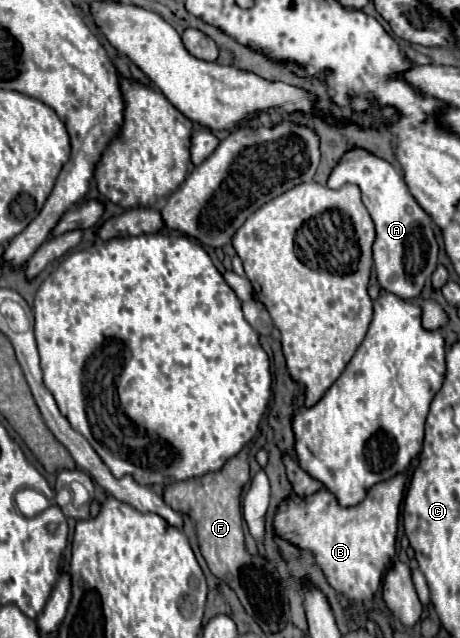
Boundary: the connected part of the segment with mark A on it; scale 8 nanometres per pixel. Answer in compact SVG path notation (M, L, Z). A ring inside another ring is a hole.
M354 148L344 154L340 164L332 170L328 186L336 190L344 184L356 184L360 188L362 202L374 220L376 240L372 246L372 258L378 284L382 286L382 290L392 292L402 300L418 298L426 280L434 272L438 258L438 244L432 232L432 218L414 200L406 182L392 168L392 164L382 158L376 158L374 154L362 148Z

